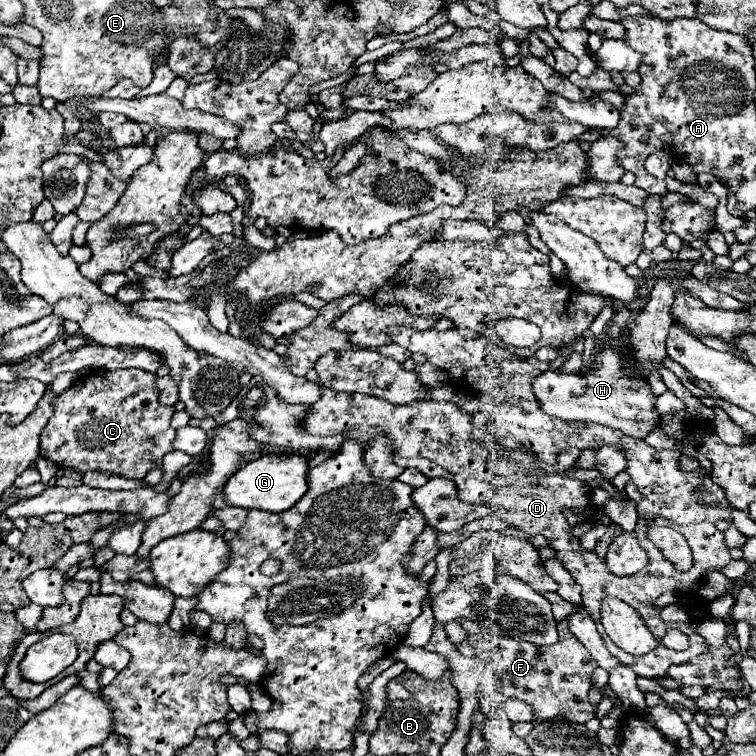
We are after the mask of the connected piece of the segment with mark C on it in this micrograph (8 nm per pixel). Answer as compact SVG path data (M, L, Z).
M118 369L118 371L96 371L80 377L70 389L58 395L54 405L54 415L40 433L40 455L54 461L58 467L86 471L108 471L128 479L144 479L154 467L162 467L162 457L172 451L172 441L176 431L170 425L174 407L158 403L158 393L154 387L156 375L140 369Z

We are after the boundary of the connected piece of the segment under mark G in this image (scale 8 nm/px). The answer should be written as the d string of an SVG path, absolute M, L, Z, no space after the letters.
M266 453L236 471L224 485L224 501L232 507L262 509L270 513L288 511L308 491L308 459L296 453Z

